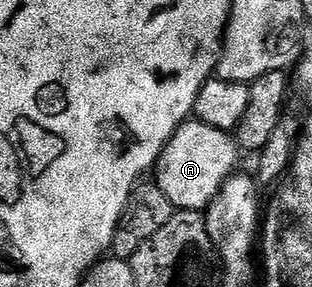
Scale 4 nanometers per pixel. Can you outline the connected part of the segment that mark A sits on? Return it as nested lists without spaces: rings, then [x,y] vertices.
[[[191,118],[174,131],[166,143],[156,165],[156,183],[178,210],[205,210],[210,207],[214,196],[230,176],[235,175],[238,164],[239,145],[229,132],[221,132]]]

